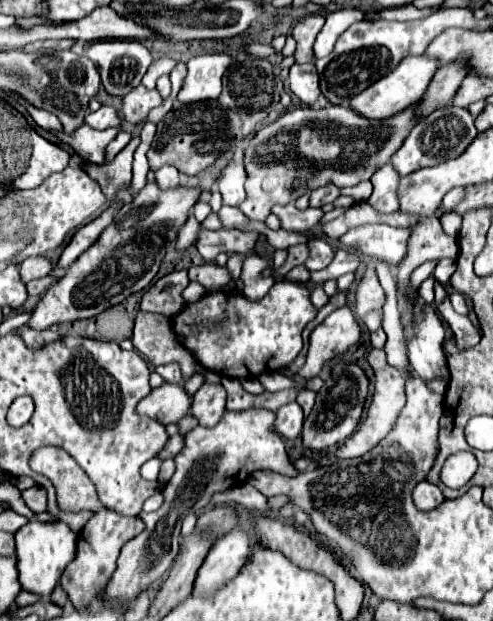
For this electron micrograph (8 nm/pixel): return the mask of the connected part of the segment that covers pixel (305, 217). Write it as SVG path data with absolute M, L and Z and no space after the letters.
M295 204L275 206L273 212L281 220L281 228L295 230L295 232L305 232L305 230L317 226L321 216L323 216L323 212L319 208L309 206L305 210L299 210L299 208L295 208Z

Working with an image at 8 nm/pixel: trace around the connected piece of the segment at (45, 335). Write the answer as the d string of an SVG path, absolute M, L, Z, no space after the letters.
M27 326L19 328L19 334L23 336L25 344L29 350L41 350L45 344L51 344L55 340L59 340L59 330L57 328L51 328L51 330L43 330L43 332L37 332L37 330L31 330Z

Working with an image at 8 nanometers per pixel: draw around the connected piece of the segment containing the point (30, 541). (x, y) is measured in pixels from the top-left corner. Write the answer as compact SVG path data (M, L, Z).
M27 522L23 528L15 532L17 542L17 570L19 570L19 582L23 590L39 594L39 596L51 596L53 588L59 584L59 578L65 570L65 566L75 556L75 544L77 534L65 524L65 522Z

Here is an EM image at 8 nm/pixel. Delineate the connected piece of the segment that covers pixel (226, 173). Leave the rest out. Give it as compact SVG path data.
M229 164L221 172L217 184L219 184L219 190L223 194L225 206L239 206L245 200L245 188L243 188L245 180L247 180L247 172L241 164L237 164L237 166Z

